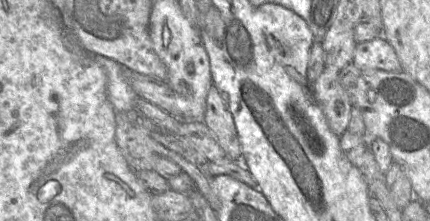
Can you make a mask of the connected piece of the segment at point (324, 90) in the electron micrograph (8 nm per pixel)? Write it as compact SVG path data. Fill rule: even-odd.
M325 66L313 84L313 93L330 129L341 137L348 128L352 102L350 94L340 83L339 72L333 66Z

